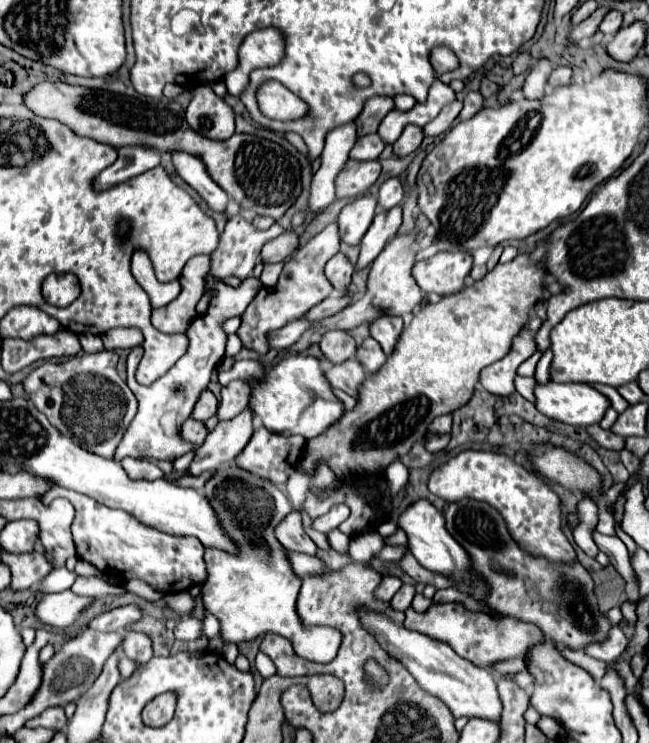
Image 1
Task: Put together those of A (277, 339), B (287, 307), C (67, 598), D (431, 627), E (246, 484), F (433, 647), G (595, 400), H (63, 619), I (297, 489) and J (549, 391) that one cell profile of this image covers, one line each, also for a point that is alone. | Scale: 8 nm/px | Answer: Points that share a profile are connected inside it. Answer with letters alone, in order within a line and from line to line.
A
B
C H
D
E
F
G J
I

